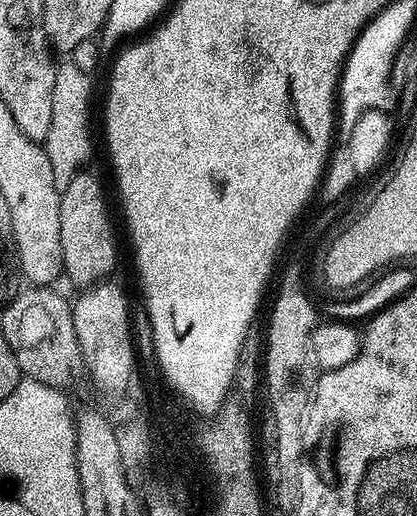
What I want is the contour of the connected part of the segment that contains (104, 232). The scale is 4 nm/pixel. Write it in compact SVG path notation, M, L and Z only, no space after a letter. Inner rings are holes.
M83 170L75 174L72 182L68 182L66 188L61 189L60 198L60 250L62 251L62 270L65 279L70 279L79 288L93 287L95 284L105 281L106 276L114 268L118 260L118 244L114 241L114 224L110 221L110 208L106 205L106 192L102 184L90 173Z

